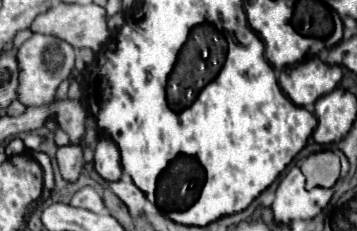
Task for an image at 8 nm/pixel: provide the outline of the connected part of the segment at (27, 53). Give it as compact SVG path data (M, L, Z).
M30 36L18 50L16 60L20 64L20 84L18 84L18 100L24 106L44 106L56 98L56 90L66 80L74 68L74 48L58 40L54 36Z

